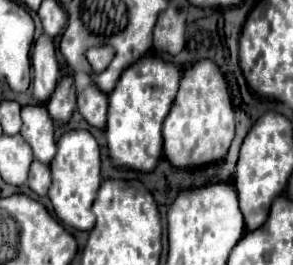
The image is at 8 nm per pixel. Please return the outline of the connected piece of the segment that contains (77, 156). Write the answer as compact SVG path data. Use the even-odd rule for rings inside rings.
M83 129L65 133L57 141L57 155L51 163L51 173L53 173L53 185L49 189L49 199L55 209L55 215L73 229L91 231L95 227L95 215L91 211L91 205L101 185L101 161L95 137Z

